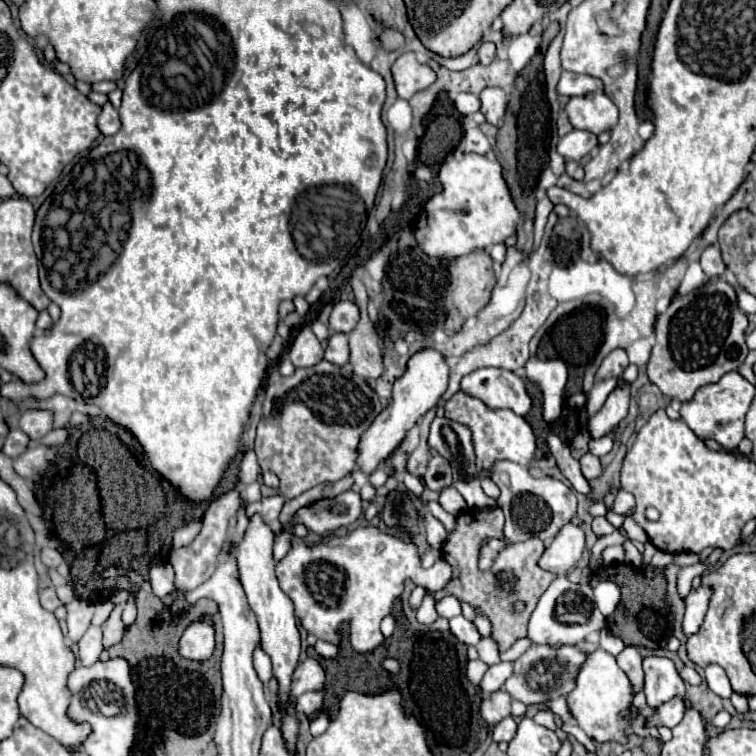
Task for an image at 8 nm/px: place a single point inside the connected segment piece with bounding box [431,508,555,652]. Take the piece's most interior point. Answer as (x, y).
(514, 577)

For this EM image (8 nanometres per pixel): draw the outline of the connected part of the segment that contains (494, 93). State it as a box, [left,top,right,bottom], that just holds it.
[479,88,507,126]

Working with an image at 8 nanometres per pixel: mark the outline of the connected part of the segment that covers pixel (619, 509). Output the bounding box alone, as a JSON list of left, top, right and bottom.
[611,490,635,516]

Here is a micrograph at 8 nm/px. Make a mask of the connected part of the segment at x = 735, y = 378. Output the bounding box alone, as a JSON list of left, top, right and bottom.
[681,372,755,448]

